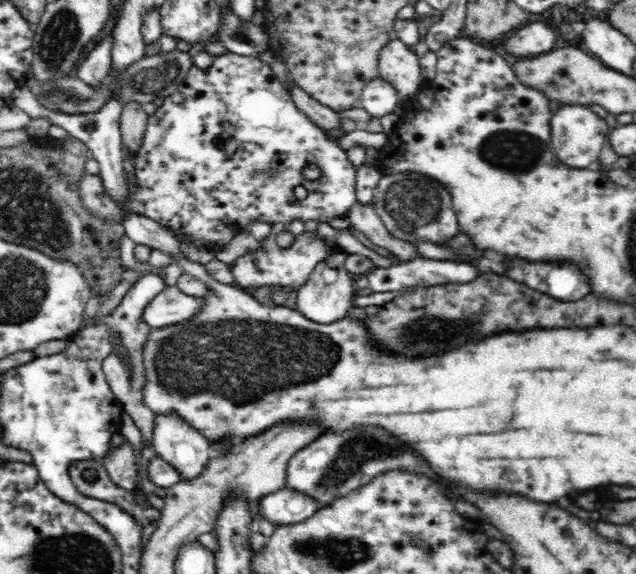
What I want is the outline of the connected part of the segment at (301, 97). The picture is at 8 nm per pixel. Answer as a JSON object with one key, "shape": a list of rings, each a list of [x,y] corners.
{"shape":[[[297,84],[288,90],[288,92],[290,92],[290,96],[295,102],[295,105],[303,113],[306,113],[312,122],[315,122],[321,129],[329,134],[330,137],[344,134],[340,130],[340,118],[335,110],[312,98]]]}

